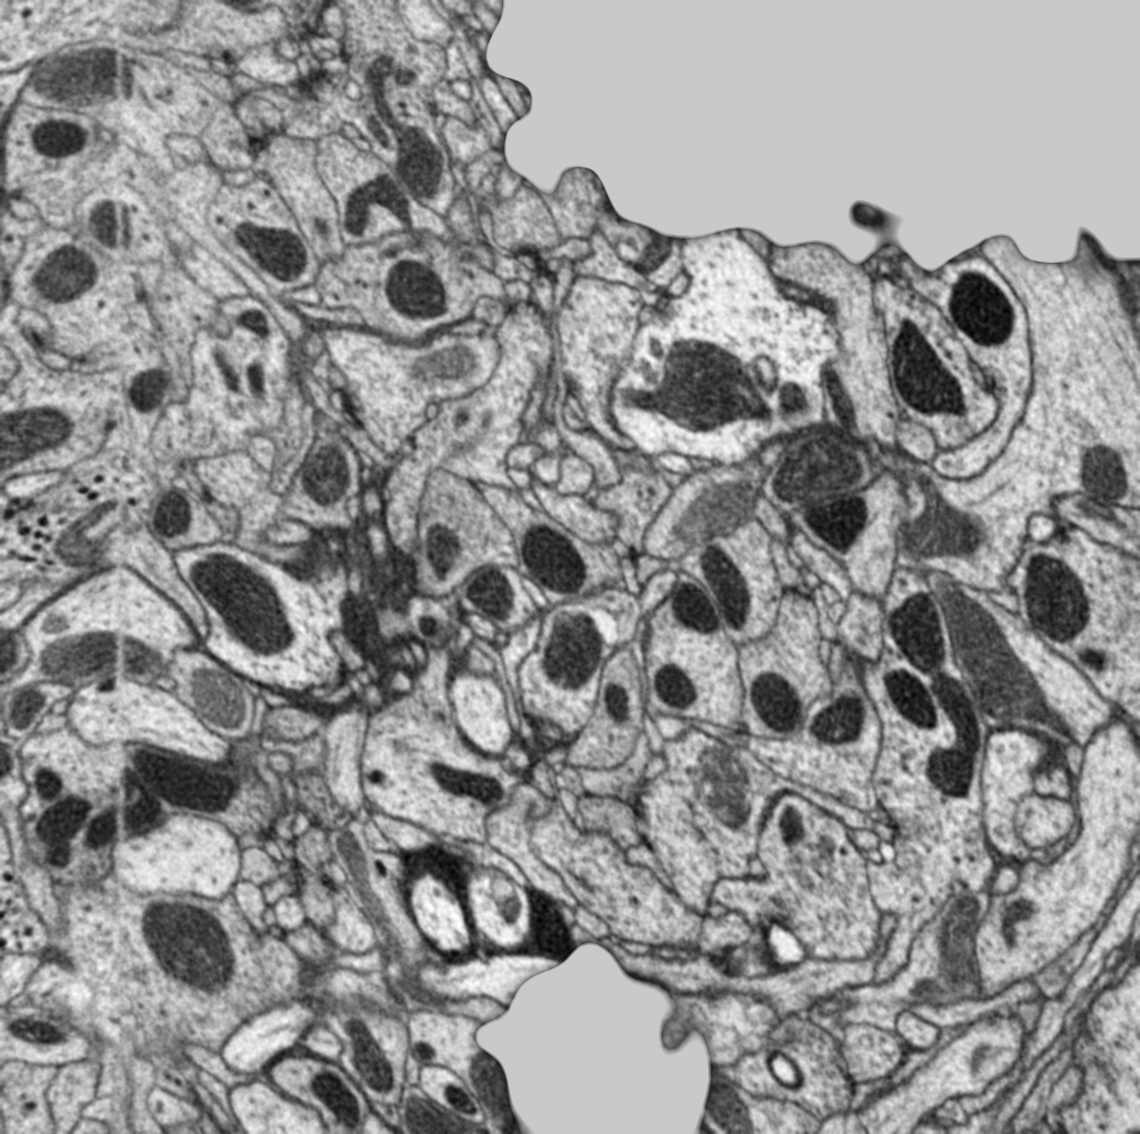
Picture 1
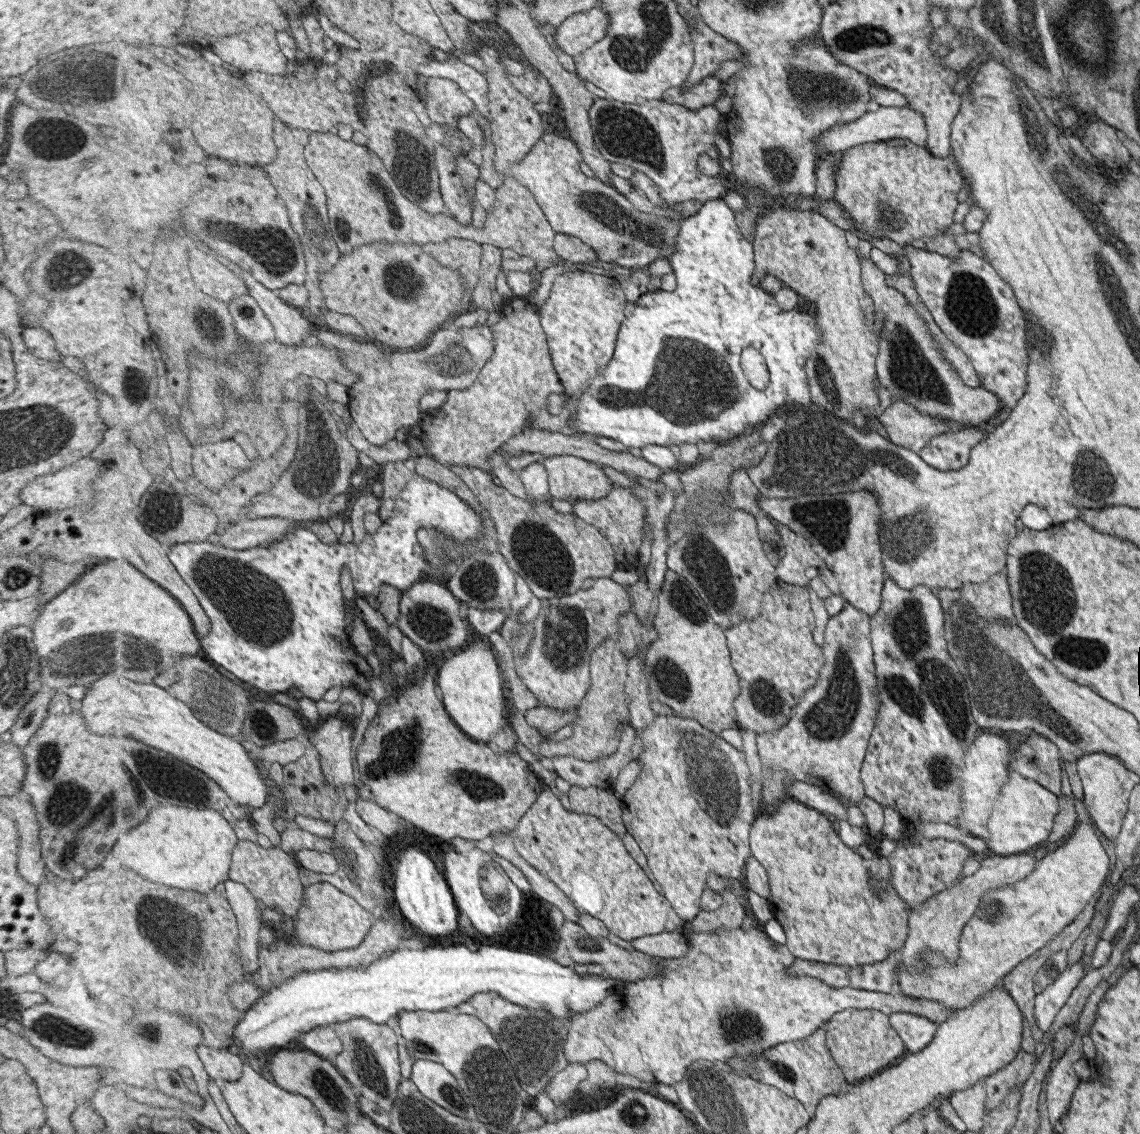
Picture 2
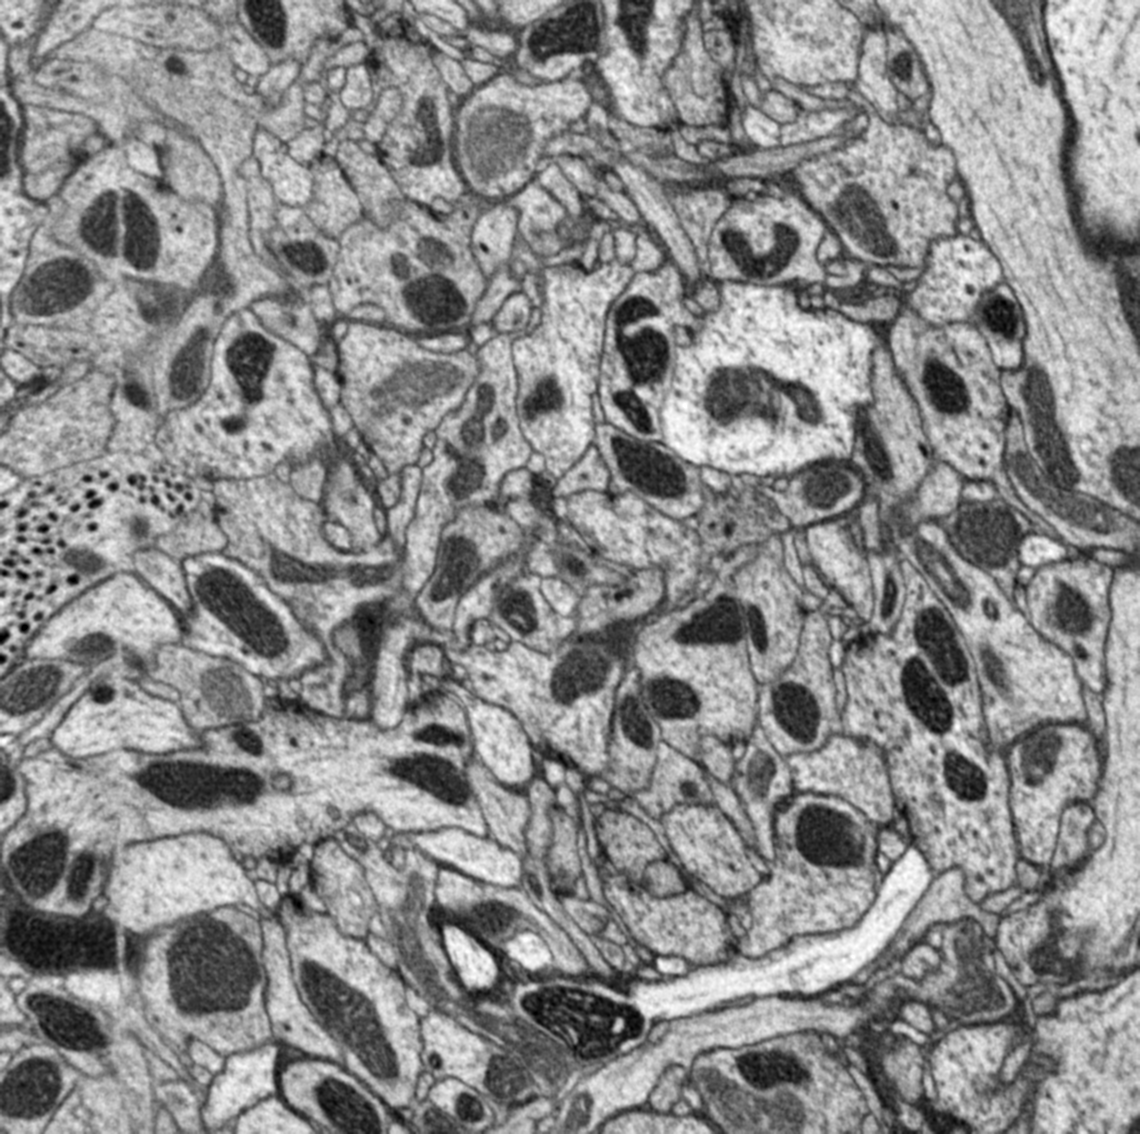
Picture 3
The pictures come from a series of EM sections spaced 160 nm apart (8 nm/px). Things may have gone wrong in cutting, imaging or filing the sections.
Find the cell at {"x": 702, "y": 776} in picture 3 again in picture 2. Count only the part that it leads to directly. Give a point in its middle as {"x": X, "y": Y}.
{"x": 603, "y": 773}

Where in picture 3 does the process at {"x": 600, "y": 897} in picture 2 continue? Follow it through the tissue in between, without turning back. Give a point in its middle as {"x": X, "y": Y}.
{"x": 687, "y": 925}

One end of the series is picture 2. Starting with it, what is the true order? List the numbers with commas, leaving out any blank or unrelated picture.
2, 1, 3

